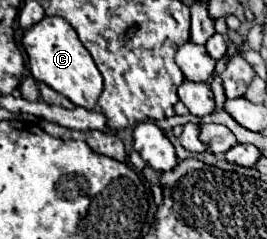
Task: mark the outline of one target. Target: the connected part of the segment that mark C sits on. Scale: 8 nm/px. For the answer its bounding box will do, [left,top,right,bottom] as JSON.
[22,16,102,110]

